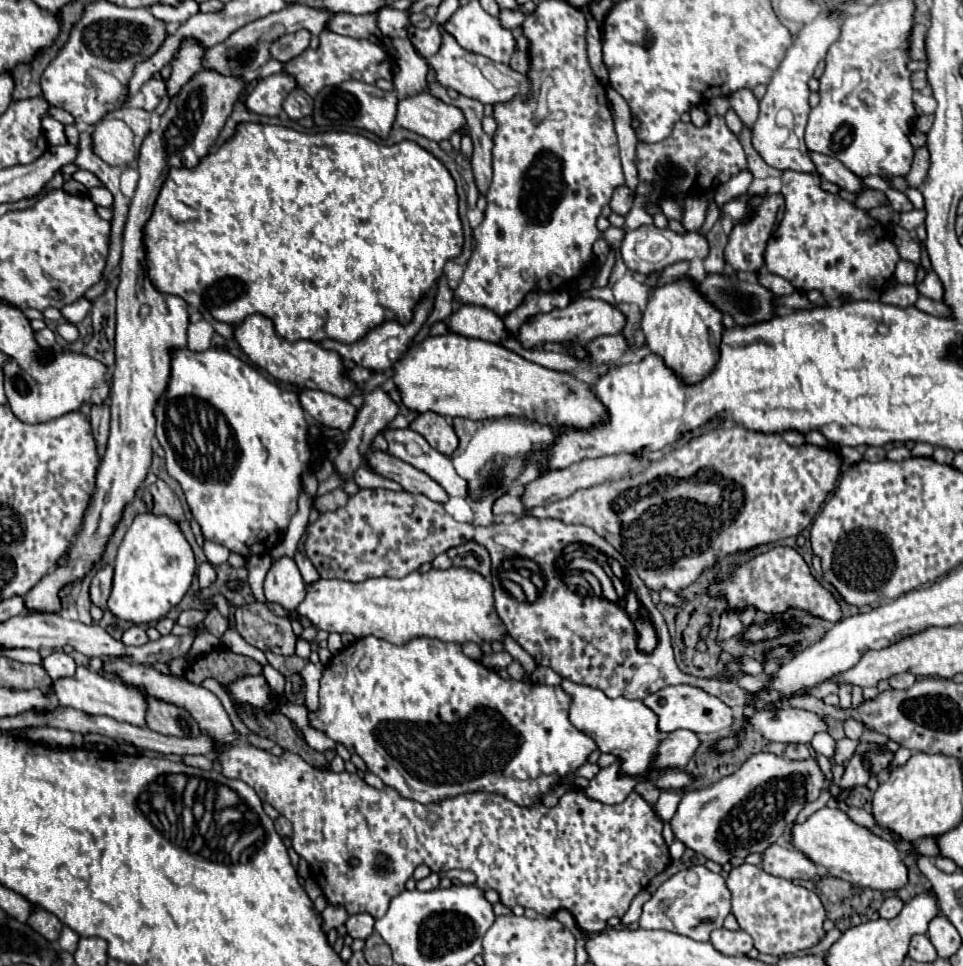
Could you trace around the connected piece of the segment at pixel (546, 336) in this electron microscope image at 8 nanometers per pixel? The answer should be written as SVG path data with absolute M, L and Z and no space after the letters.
M577 299L563 309L553 309L551 313L537 313L525 319L523 325L519 327L519 337L515 339L521 343L523 349L541 349L545 343L563 343L563 341L587 343L603 335L601 331L613 331L613 335L617 335L621 333L623 325L625 325L625 317L617 307L599 299Z

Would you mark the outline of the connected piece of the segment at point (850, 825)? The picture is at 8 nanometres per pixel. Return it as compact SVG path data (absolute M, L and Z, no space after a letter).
M823 807L809 815L805 823L793 823L789 827L791 845L805 853L815 865L827 871L831 877L849 881L851 885L893 891L907 883L907 867L903 865L899 851L893 843L875 835L869 827L857 825L841 809Z

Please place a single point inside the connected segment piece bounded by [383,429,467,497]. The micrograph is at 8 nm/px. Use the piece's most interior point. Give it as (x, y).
(405, 444)

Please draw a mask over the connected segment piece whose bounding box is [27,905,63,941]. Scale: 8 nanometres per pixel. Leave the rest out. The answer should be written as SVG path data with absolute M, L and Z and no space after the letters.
M33 905L33 911L27 919L27 923L37 931L43 933L43 937L47 937L49 941L57 941L63 923L49 911L45 911L41 905Z

